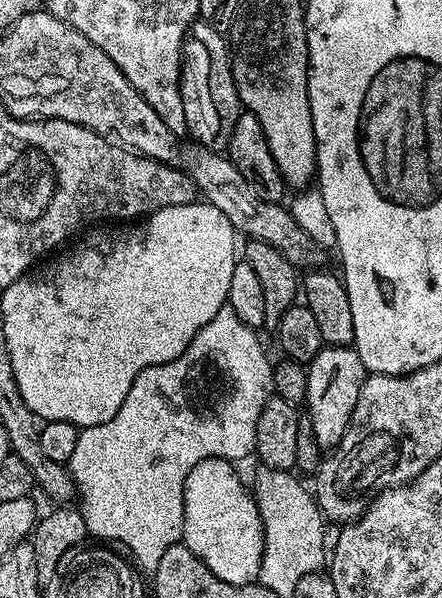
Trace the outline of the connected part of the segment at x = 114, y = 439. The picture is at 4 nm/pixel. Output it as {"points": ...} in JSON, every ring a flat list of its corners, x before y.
{"points":[[227,306,220,308,218,314,214,314,214,318,210,318,210,322,206,322,206,326,202,326,202,330,198,330,198,334,190,342,190,346,186,346,186,350,181,356,165,364,142,370,142,374,138,374,138,378,134,378,134,386,130,386,130,394,126,394,126,402,122,402,122,406,118,406,118,414,114,414,114,418,110,418,110,422,102,422,98,426,83,429,78,438,78,446,74,446,74,453,70,454,66,467,77,485,77,493,81,498,83,496,80,509,89,533,93,537,96,535,108,540,118,540,124,544,134,554,137,562,148,571,148,574,156,572,159,560,166,550,179,543,183,537,184,483,190,470,194,470,194,466,198,466,198,462,202,462,206,458,217,456,223,460,241,462,240,460,246,459,248,455,251,457,255,453,258,418,262,414,266,402,270,399,274,367,273,361,268,361,268,356,264,353,264,348,256,336,259,336,257,329,242,323,232,308]]}

